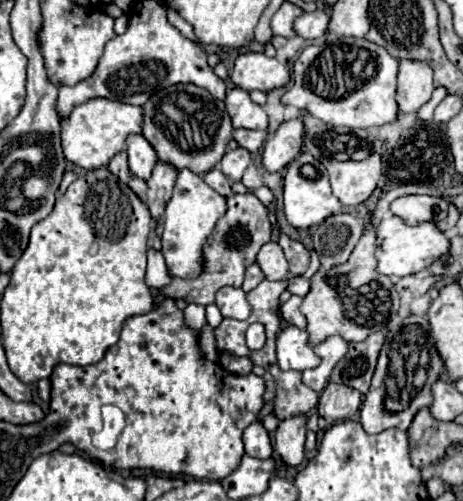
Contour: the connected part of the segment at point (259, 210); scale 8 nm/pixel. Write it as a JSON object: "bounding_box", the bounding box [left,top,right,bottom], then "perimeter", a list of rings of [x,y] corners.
{"bounding_box":[157,194,271,306],"perimeter":[[[233,194],[233,196],[229,196],[227,204],[229,204],[229,208],[227,208],[225,216],[219,220],[219,224],[215,226],[215,232],[209,236],[209,240],[205,244],[203,274],[193,280],[173,278],[173,282],[157,294],[157,302],[161,298],[181,298],[185,302],[195,302],[195,304],[207,306],[207,304],[215,302],[215,292],[219,288],[223,288],[223,286],[241,288],[245,268],[255,262],[255,256],[261,250],[261,246],[271,240],[271,222],[269,222],[269,212],[267,212],[265,204],[253,194]]]}

